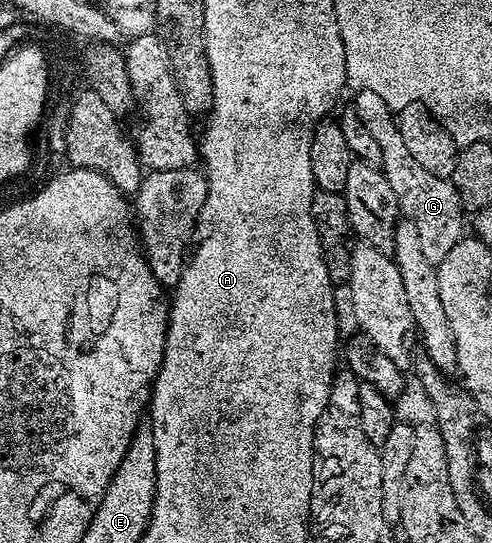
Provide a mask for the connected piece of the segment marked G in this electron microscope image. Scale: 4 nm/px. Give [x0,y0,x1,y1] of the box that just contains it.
[351,90,467,264]

